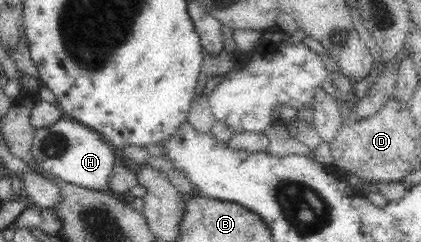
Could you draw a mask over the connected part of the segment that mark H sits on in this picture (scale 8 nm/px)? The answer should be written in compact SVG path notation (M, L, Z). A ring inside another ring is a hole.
M65 117L46 128L37 129L30 148L35 171L39 169L43 174L52 174L67 184L98 192L107 191L108 177L118 160L118 152L97 132Z

